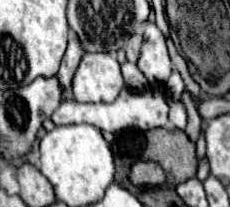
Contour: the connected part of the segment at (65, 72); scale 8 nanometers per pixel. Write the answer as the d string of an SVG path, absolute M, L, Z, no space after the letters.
M75 34L69 36L69 46L67 46L67 52L63 56L63 62L61 62L61 68L59 68L59 84L61 84L61 90L67 90L71 88L71 82L73 82L73 76L79 68L79 62L83 58L83 48L79 46L79 40L75 38Z

